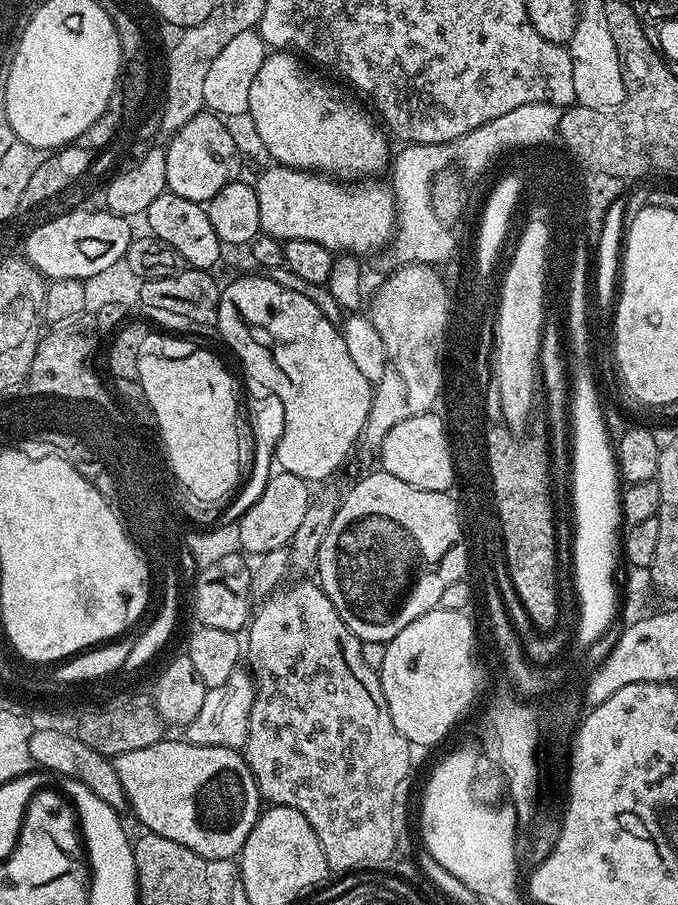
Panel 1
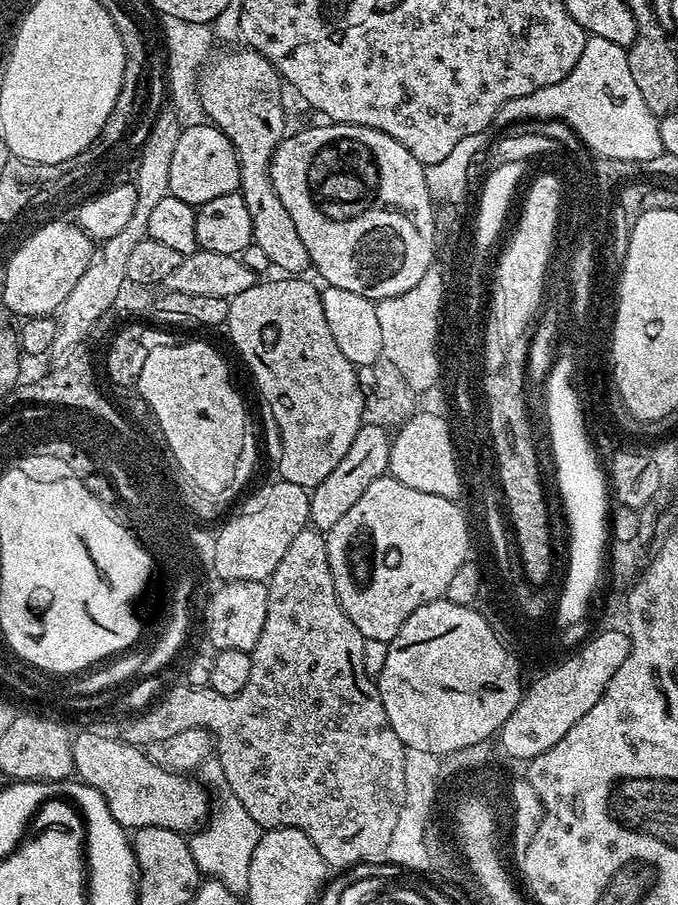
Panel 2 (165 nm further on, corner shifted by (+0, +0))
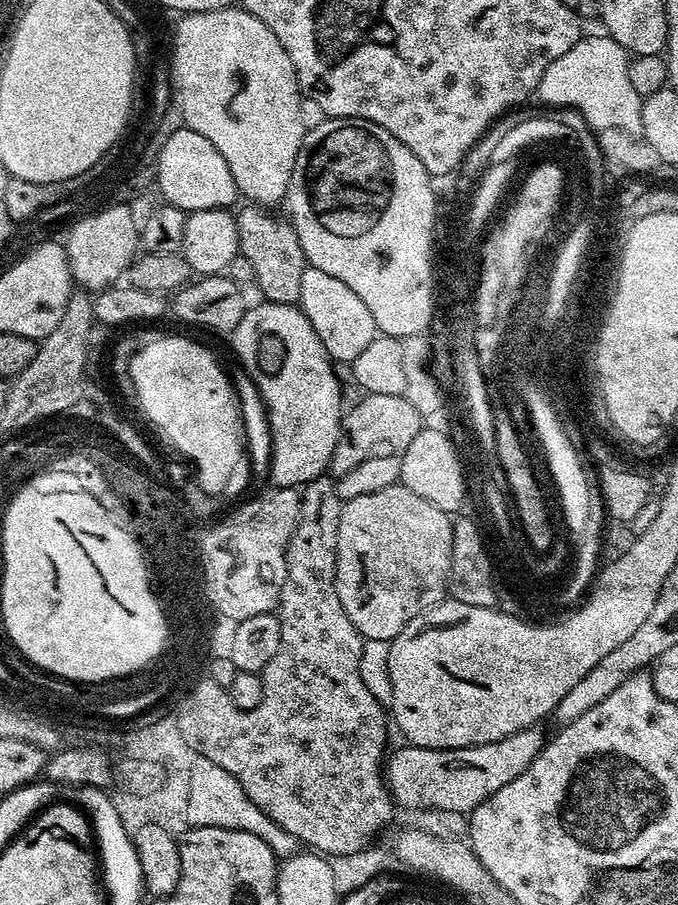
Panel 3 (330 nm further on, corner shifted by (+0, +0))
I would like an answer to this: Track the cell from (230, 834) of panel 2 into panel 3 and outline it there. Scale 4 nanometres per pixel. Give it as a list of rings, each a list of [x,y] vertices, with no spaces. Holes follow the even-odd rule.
[[[196,756],[193,761],[188,768],[188,801],[184,800],[182,804],[191,827],[218,826],[226,830],[258,834],[258,838],[266,841],[280,858],[287,858],[297,851],[298,842],[294,834],[286,834],[286,830],[278,827],[261,808],[254,806],[254,802],[246,798],[242,786],[238,786],[234,774],[226,774],[222,766],[214,766],[214,762],[201,756]]]

